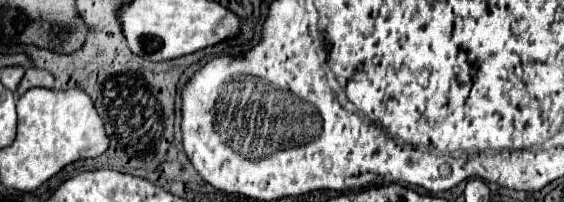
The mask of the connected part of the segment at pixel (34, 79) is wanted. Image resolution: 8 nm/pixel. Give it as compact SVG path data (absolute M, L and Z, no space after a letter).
M29 67L21 79L21 85L17 87L17 95L23 95L27 89L33 89L33 87L45 87L45 89L53 87L53 75L43 69Z

